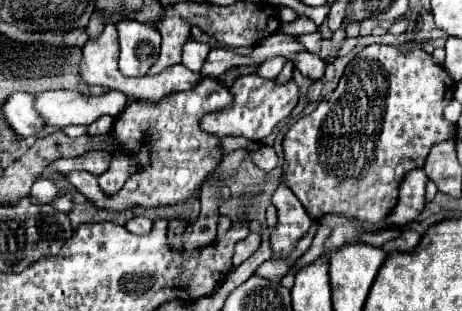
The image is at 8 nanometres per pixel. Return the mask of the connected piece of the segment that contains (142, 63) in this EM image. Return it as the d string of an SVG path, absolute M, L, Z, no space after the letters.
M122 20L118 24L120 38L120 72L124 76L144 76L160 54L160 34L138 20Z

